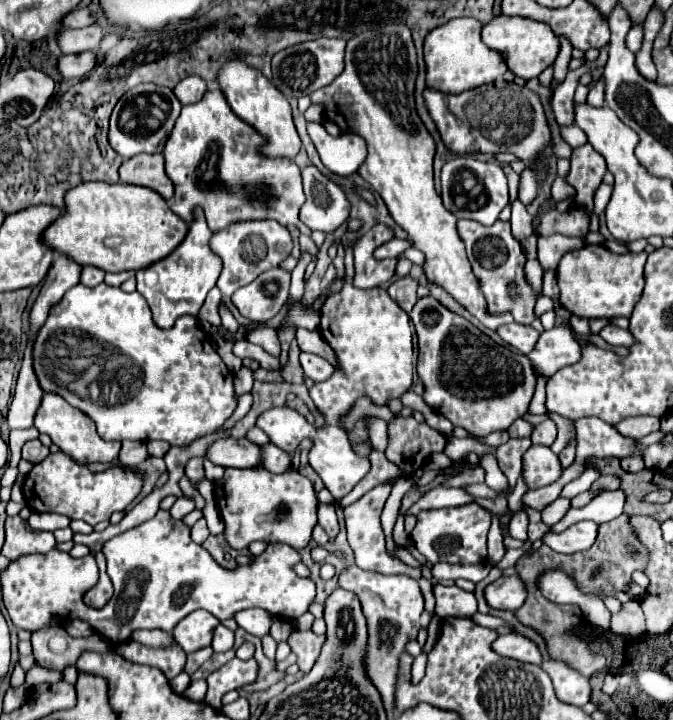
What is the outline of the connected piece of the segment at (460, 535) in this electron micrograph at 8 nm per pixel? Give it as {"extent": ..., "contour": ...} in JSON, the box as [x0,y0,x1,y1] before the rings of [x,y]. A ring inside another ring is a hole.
{"extent":[412,503,492,565],"contour":[[[466,503],[448,509],[430,509],[418,513],[418,523],[412,531],[414,547],[426,557],[426,563],[472,565],[486,559],[486,535],[492,525],[492,515],[478,503]]]}

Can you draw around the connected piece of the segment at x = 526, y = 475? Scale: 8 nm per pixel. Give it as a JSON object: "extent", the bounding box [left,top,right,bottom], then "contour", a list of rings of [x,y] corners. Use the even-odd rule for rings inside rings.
{"extent":[522,445,562,489],"contour":[[[532,445],[522,457],[522,479],[528,489],[544,487],[554,483],[562,475],[562,467],[558,455],[550,451],[550,447]]]}

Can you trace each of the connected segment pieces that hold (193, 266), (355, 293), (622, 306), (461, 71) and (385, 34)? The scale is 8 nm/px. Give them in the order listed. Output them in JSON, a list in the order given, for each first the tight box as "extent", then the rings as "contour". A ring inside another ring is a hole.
[{"extent":[136,207,222,327],"contour":[[[196,207],[192,211],[192,215],[194,215],[194,219],[188,223],[188,235],[184,237],[184,241],[170,255],[152,263],[152,269],[158,271],[158,283],[152,287],[146,287],[142,269],[136,271],[138,291],[148,301],[154,323],[158,327],[172,327],[172,323],[180,315],[198,315],[198,311],[206,299],[206,293],[216,285],[220,271],[222,271],[222,259],[216,253],[212,253],[212,249],[210,249],[212,231],[204,219],[204,211],[200,207]]]},{"extent":[310,269,414,425],"contour":[[[354,269],[346,271],[346,283],[340,293],[334,293],[320,311],[318,331],[336,351],[342,371],[330,379],[315,383],[310,389],[318,411],[324,415],[326,425],[340,425],[340,417],[360,395],[372,397],[374,403],[386,405],[390,397],[404,395],[414,381],[412,363],[412,337],[414,327],[406,311],[400,309],[386,289],[356,289],[352,285]]]},{"extent":[558,245,646,319],"contour":[[[586,245],[578,251],[566,253],[558,267],[558,287],[562,305],[576,317],[582,319],[612,319],[630,317],[640,291],[644,289],[644,263],[646,253],[624,253],[616,255],[604,245]]]},{"extent":[424,17,506,95],"contour":[[[472,17],[452,19],[432,29],[424,39],[424,63],[426,63],[426,85],[430,89],[460,95],[464,91],[488,85],[506,73],[506,63],[500,53],[490,51],[480,39],[482,23]]]},{"extent":[310,23,512,331],"contour":[[[404,23],[384,25],[352,37],[346,43],[344,71],[330,85],[311,93],[310,99],[312,104],[324,103],[326,119],[336,123],[342,133],[356,133],[366,139],[368,157],[358,173],[380,193],[392,219],[408,233],[412,247],[424,253],[426,279],[452,295],[484,327],[496,331],[500,325],[512,323],[512,317],[490,317],[464,243],[458,237],[456,217],[444,209],[434,189],[432,159],[436,145],[416,115],[416,73],[416,49],[408,27]]]}]

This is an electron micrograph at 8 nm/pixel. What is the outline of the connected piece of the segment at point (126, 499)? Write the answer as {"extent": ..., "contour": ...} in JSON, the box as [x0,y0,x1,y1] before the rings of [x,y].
{"extent":[24,453,142,525],"contour":[[[50,453],[40,461],[24,481],[26,503],[38,513],[60,513],[70,519],[82,519],[90,525],[108,521],[114,511],[124,511],[140,493],[142,477],[134,469],[108,469],[104,473],[90,473],[80,467],[66,453]]]}

